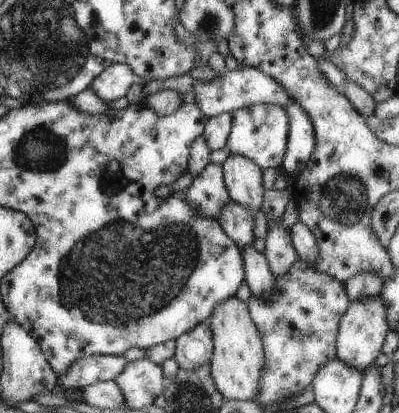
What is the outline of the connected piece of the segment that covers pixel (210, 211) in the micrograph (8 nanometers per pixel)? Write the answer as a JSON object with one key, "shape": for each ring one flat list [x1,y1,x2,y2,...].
{"shape":[[209,162,188,185,186,200,188,206,200,216,217,219,219,210,230,199,222,176,220,164]]}

